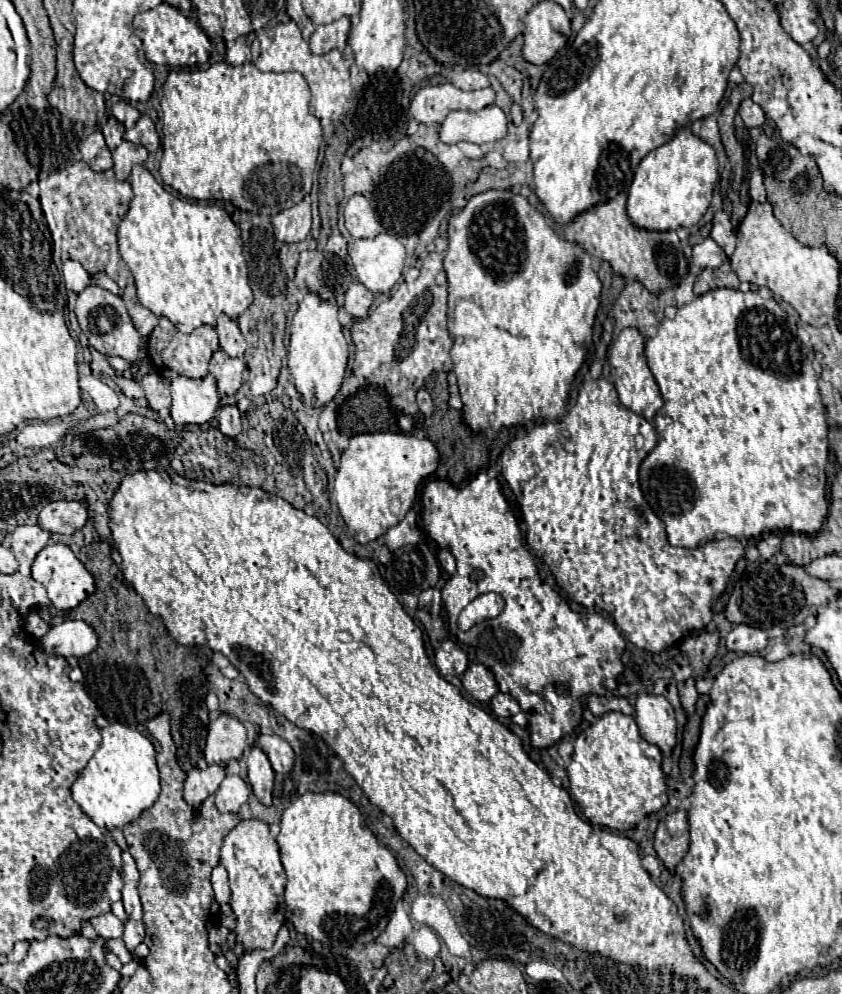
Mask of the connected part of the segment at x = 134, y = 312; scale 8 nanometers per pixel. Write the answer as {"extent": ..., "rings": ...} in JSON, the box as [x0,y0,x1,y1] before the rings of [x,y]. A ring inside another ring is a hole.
{"extent":[122,284,158,340],"rings":[[[128,284],[128,286],[124,288],[122,300],[126,302],[126,308],[128,308],[128,314],[130,314],[132,322],[134,322],[134,328],[140,332],[140,336],[142,336],[144,340],[148,340],[150,332],[152,332],[154,326],[158,324],[158,316],[154,316],[148,308],[140,306],[134,284]]]}

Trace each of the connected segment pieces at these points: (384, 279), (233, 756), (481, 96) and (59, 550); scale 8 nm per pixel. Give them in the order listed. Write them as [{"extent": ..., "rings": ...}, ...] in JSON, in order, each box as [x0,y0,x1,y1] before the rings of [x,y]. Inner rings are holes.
[{"extent":[350,234,404,294],"rings":[[[390,234],[356,240],[350,248],[358,282],[372,294],[386,294],[398,282],[404,268],[404,246]]]},{"extent":[204,714,246,766],"rings":[[[220,714],[208,726],[208,740],[204,748],[206,764],[226,766],[230,760],[240,760],[246,746],[246,728],[228,714]]]},{"extent":[410,82,494,124],"rings":[[[450,82],[420,88],[410,104],[412,116],[422,124],[442,122],[452,110],[482,110],[494,102],[494,90],[482,88],[464,92]]]},{"extent":[32,542,94,610],"rings":[[[62,542],[48,544],[38,552],[38,556],[36,556],[34,564],[32,564],[32,578],[36,578],[46,588],[48,598],[52,600],[52,604],[58,610],[70,610],[70,608],[78,606],[84,598],[94,594],[94,578],[92,578],[92,574],[74,556],[74,552]]]}]

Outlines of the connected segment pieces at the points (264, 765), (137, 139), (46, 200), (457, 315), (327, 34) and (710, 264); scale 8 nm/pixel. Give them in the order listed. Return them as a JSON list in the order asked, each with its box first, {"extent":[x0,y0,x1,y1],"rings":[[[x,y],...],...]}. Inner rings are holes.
[{"extent":[248,746,274,806],"rings":[[[252,746],[248,756],[248,782],[252,786],[254,796],[260,804],[270,806],[272,804],[272,788],[274,788],[274,770],[266,758],[266,754]]]},{"extent":[124,116,160,152],"rings":[[[140,116],[140,120],[134,124],[134,128],[130,128],[124,134],[124,140],[132,142],[132,144],[140,144],[148,152],[156,152],[160,148],[160,136],[156,134],[154,122],[148,116]]]},{"extent":[40,162,132,288],"rings":[[[74,162],[40,182],[40,202],[46,222],[64,228],[62,240],[68,244],[70,258],[78,260],[88,274],[104,270],[120,288],[132,280],[132,272],[122,260],[116,242],[116,226],[128,210],[130,200],[132,186],[128,182],[118,182],[112,170],[94,172],[86,162]]]},{"extent":[444,190,600,432],"rings":[[[486,190],[482,194],[476,194],[468,200],[468,204],[450,218],[448,224],[448,250],[444,258],[444,270],[448,274],[448,332],[454,340],[454,346],[450,350],[454,372],[458,376],[458,388],[460,398],[464,402],[464,422],[474,430],[482,432],[486,428],[502,428],[512,424],[524,424],[528,420],[556,420],[566,410],[566,400],[570,392],[570,384],[580,370],[584,358],[586,358],[586,344],[590,344],[592,326],[596,318],[596,310],[600,306],[600,280],[596,272],[592,270],[592,256],[576,242],[570,242],[566,238],[560,238],[556,230],[552,230],[552,224],[534,208],[522,194],[514,194],[512,190]]]},{"extent":[310,18,350,54],"rings":[[[340,18],[336,22],[318,26],[316,32],[310,36],[310,50],[312,54],[326,54],[330,50],[344,50],[346,46],[346,36],[350,30],[350,18]]]},{"extent":[692,238,726,268],"rings":[[[706,238],[692,248],[692,262],[700,268],[720,268],[726,262],[726,254],[712,238]]]}]

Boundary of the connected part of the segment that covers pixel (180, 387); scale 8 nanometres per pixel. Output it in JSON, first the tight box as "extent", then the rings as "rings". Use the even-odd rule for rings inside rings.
{"extent":[172,374,220,426],"rings":[[[208,374],[206,378],[192,380],[178,376],[172,380],[172,420],[176,426],[204,424],[214,418],[220,396],[216,392],[216,380]]]}

